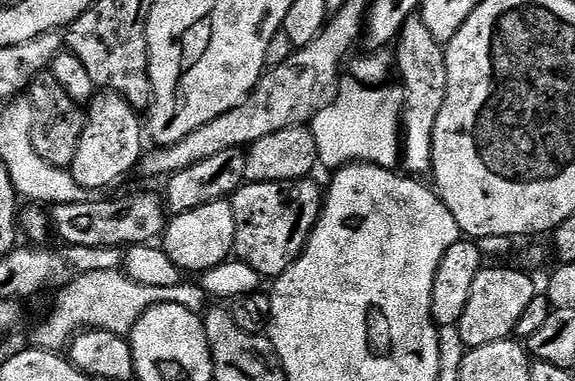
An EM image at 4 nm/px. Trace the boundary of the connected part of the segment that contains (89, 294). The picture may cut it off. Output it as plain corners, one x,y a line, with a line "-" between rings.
123,270
107,271
106,273
86,273
86,277
78,277
74,281
70,281
70,285
59,288
56,294
58,295
50,315
37,327
34,333
35,343
33,344
39,350
59,352
68,345
73,335
85,329
109,331
125,337
131,336
138,317
142,317
142,313
146,313
146,309
154,309
154,305
182,305
182,309
190,309
200,313
210,303
207,292
203,290
199,282
188,283
188,281
181,281
176,285
171,285
169,288
140,285
131,280

